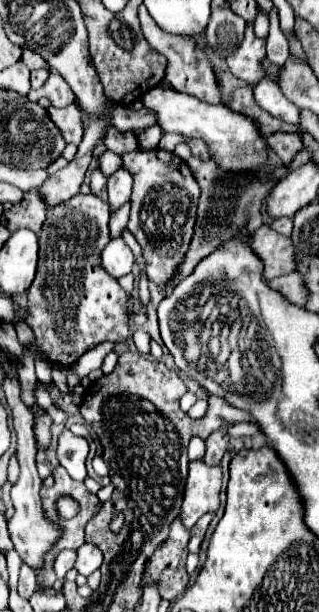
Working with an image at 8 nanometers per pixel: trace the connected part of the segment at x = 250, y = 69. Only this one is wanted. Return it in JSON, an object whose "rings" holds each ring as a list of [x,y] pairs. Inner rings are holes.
{"rings":[[[248,25],[240,47],[236,49],[236,53],[226,57],[226,63],[238,79],[242,79],[250,85],[256,85],[264,75],[264,71],[262,71],[264,57],[266,57],[266,41],[258,39],[252,31],[252,25]]]}

